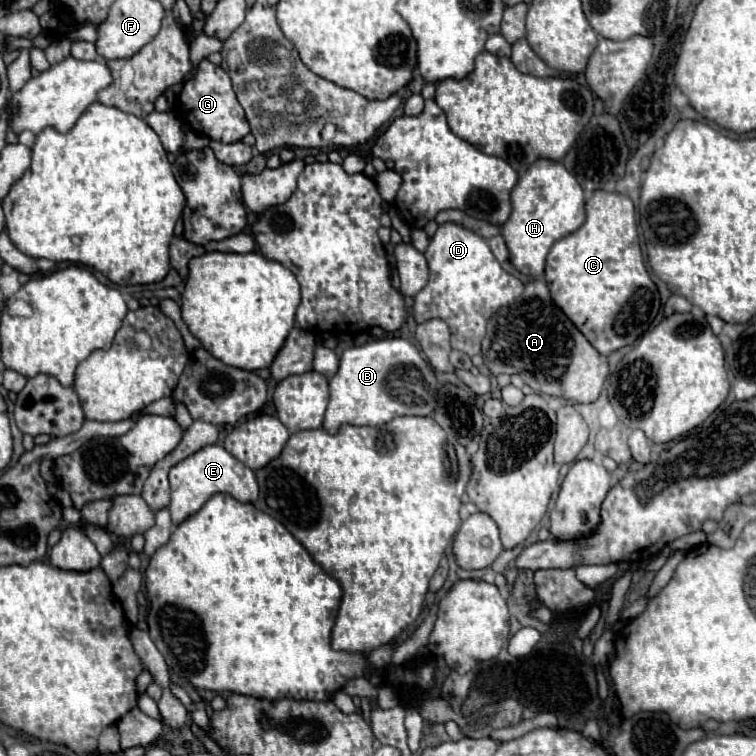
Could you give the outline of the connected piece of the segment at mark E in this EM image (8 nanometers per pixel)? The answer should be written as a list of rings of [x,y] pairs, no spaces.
[[[212,444],[210,448],[200,448],[198,452],[194,452],[194,456],[188,456],[186,460],[178,462],[170,470],[168,480],[172,488],[172,502],[168,510],[172,514],[174,524],[184,522],[190,514],[198,512],[204,506],[204,502],[218,492],[226,492],[234,496],[238,502],[254,502],[258,498],[258,482],[254,472],[246,464],[236,460],[232,454],[228,454],[220,444]]]

